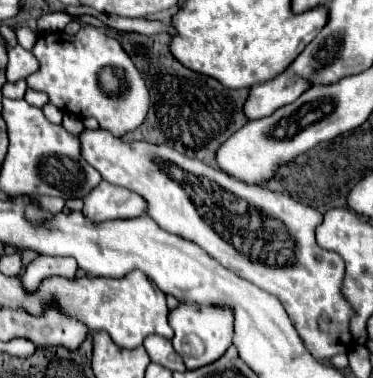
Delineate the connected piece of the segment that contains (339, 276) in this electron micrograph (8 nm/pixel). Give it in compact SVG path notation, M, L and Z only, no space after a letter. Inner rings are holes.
M85 128L79 134L79 140L83 160L87 160L103 180L141 194L149 204L147 214L163 230L195 242L237 276L247 278L261 290L277 296L307 350L311 350L317 360L329 360L335 354L349 352L353 346L349 322L355 316L355 310L343 296L343 258L323 250L315 240L315 228L323 222L321 212L287 194L235 182L221 170L211 168L201 160L187 158L167 144L143 140L125 142L103 128ZM155 158L165 164L177 164L189 174L191 182L187 182L187 192L155 164Z

